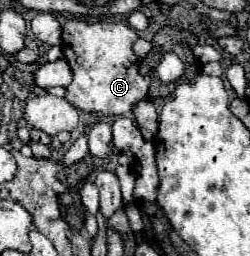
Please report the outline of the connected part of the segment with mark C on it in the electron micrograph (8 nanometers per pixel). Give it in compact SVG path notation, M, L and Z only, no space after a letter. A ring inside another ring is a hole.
M68 20L62 26L62 52L64 52L66 62L72 68L74 80L68 86L66 100L72 106L80 108L82 112L96 112L96 114L104 114L104 116L124 116L124 114L128 114L140 98L148 96L148 86L150 86L150 78L142 76L138 72L138 58L132 52L132 44L136 40L138 40L138 34L128 24L118 24L118 22L88 24L88 22L80 22L80 20Z

